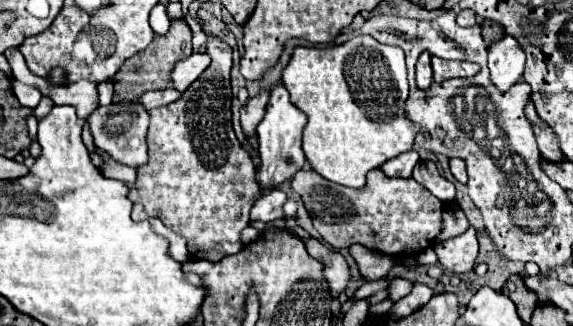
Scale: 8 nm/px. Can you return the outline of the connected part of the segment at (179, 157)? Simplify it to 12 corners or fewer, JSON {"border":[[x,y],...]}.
{"border":[[232,47],[150,111],[128,198],[188,239],[240,251],[262,195],[232,131]]}

